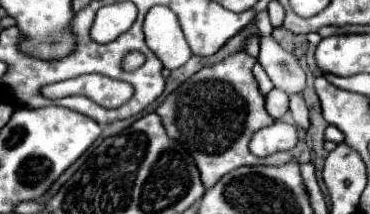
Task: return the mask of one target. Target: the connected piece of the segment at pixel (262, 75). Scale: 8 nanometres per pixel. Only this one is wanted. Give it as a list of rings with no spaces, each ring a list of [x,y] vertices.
[[[256,64],[254,66],[254,76],[258,78],[258,86],[260,86],[260,90],[262,90],[262,94],[268,94],[270,90],[272,90],[272,82],[270,82],[270,78],[268,78],[268,74],[262,70],[262,66],[260,64]]]

